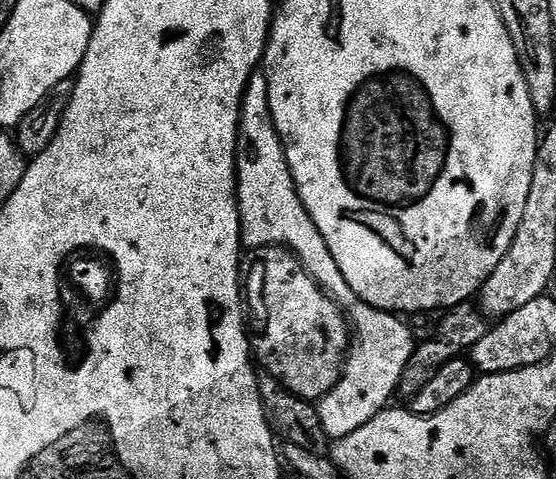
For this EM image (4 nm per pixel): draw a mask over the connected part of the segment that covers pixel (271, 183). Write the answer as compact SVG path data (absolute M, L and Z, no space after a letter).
M257 69L250 77L248 88L244 94L244 101L240 104L240 132L236 138L236 200L238 201L238 209L240 210L240 237L243 246L248 249L255 249L257 247L287 247L288 250L295 255L297 261L307 269L312 280L339 305L340 310L344 312L350 324L351 330L354 332L350 339L350 346L344 361L344 370L340 376L340 380L334 385L332 392L325 395L318 403L322 429L327 432L329 440L335 441L342 437L350 437L350 433L354 433L357 429L362 429L362 425L366 425L366 421L374 421L374 417L378 417L386 410L384 399L390 398L392 394L395 396L397 392L399 392L402 373L407 369L410 357L416 352L417 340L415 338L412 339L413 328L411 326L408 328L407 325L400 320L403 318L401 318L399 314L390 311L379 311L377 307L372 307L366 301L362 301L358 297L358 293L354 293L354 289L350 289L346 277L342 277L342 269L338 269L338 261L334 261L334 253L330 253L330 245L326 245L326 237L322 237L322 233L318 233L318 225L314 225L310 213L306 213L306 205L302 205L302 197L294 185L294 177L290 173L290 165L286 161L284 146L280 140L278 129L274 125L274 117L270 113L270 89L268 88L268 82L266 81L263 70L260 69Z

